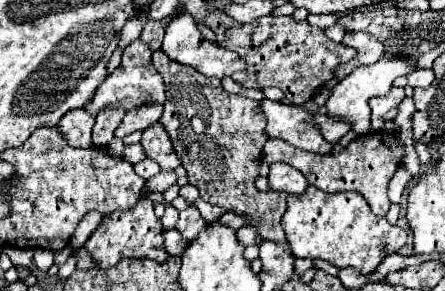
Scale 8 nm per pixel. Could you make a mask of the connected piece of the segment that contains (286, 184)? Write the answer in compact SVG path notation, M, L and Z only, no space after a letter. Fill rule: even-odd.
M271 163L267 181L269 181L271 191L283 191L289 195L303 195L305 187L309 185L307 179L297 169L285 163Z

